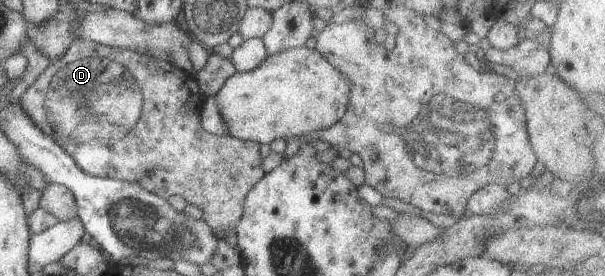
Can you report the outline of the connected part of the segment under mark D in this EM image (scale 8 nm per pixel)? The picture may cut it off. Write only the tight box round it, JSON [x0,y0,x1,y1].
[19,38,265,240]

